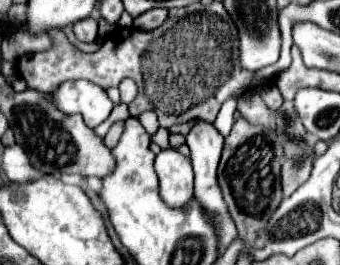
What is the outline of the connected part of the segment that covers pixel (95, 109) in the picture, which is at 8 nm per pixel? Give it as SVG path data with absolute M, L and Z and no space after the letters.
M88 80L64 82L52 94L52 98L62 112L82 114L86 126L90 128L96 128L98 124L102 124L114 108L106 90L102 90L98 84L92 84Z

